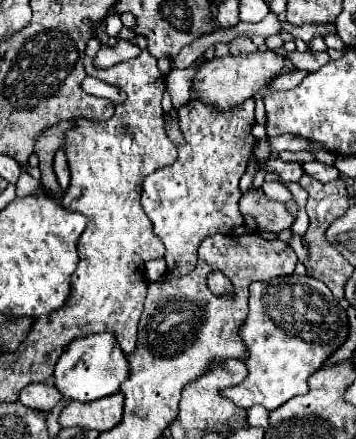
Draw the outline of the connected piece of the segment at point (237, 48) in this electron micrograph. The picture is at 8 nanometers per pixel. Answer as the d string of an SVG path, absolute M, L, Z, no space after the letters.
M237 37L229 43L229 53L231 55L241 55L241 53L251 53L257 51L257 45L249 37Z

